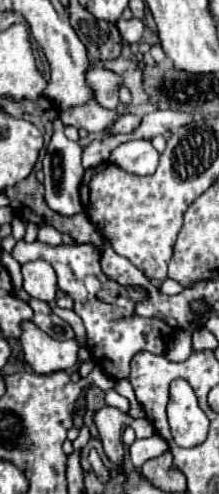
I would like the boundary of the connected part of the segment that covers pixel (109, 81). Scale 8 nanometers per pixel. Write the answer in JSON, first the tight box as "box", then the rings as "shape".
{"box":[88,68,124,108],"shape":[[[92,68],[88,72],[88,84],[94,88],[94,102],[98,102],[104,108],[116,108],[120,104],[118,90],[124,86],[124,80],[120,74],[108,70],[108,68]]]}

